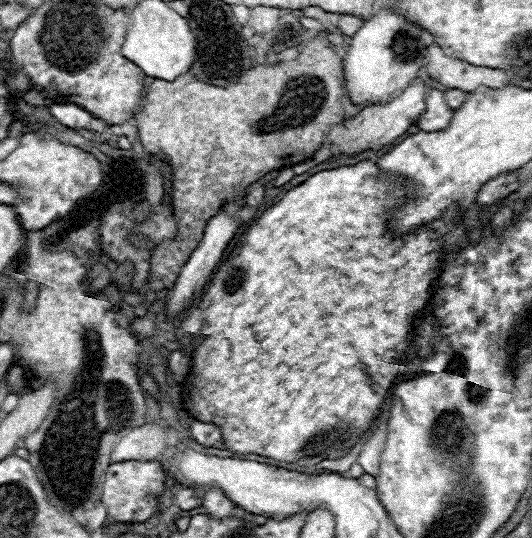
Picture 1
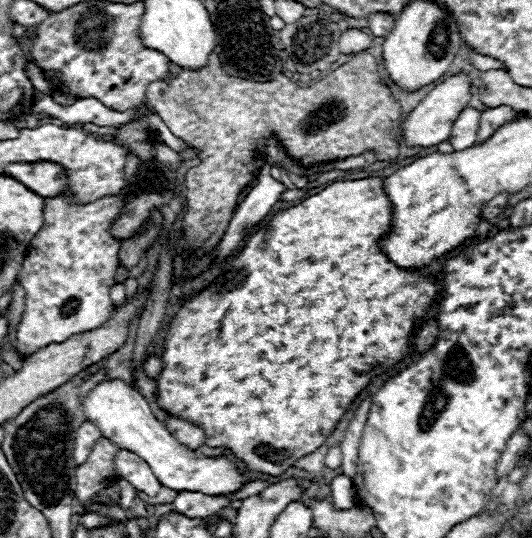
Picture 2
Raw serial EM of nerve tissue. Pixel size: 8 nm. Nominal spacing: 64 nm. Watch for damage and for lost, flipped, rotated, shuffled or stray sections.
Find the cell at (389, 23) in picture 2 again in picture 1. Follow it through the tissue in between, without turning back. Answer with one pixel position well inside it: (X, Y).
(349, 26)

